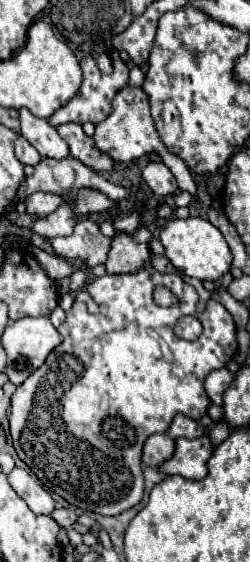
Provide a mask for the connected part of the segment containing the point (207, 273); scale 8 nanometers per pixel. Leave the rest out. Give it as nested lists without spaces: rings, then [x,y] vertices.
[[[173,217],[165,223],[165,227],[161,227],[159,239],[161,239],[161,243],[165,247],[165,255],[171,259],[173,267],[183,269],[185,275],[189,275],[189,277],[197,277],[201,281],[203,279],[217,281],[231,267],[233,255],[227,247],[227,241],[223,239],[221,231],[203,217],[189,217],[189,219]]]

